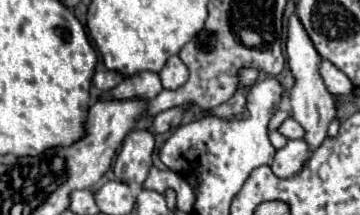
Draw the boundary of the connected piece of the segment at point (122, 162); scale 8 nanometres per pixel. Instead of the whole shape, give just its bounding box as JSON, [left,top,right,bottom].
[114,129,154,185]

